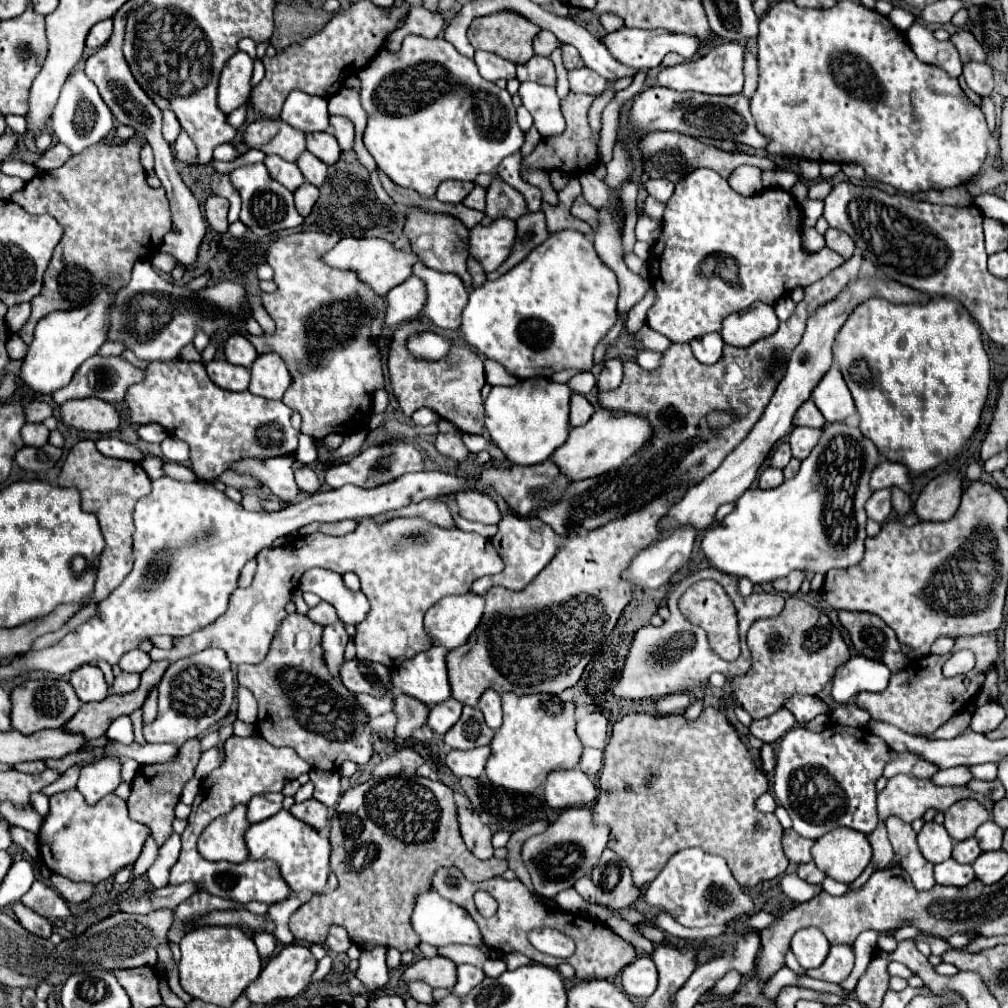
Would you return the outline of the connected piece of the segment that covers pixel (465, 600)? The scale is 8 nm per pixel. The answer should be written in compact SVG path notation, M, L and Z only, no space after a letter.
M473 593L449 595L437 601L425 613L423 625L433 645L441 645L451 651L467 643L469 635L479 625L481 615L483 615L483 597Z

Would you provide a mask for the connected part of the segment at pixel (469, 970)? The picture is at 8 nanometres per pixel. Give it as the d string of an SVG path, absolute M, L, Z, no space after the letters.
M457 965L457 983L453 987L453 995L465 997L471 987L481 983L485 979L483 969L475 965Z

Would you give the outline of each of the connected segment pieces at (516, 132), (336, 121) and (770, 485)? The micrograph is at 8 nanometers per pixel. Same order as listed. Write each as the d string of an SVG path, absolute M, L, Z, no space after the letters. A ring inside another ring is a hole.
M407 35L399 51L381 49L357 77L361 79L361 105L367 111L367 129L363 135L367 151L393 183L415 189L423 197L433 197L441 181L473 181L479 173L495 173L499 163L517 153L525 141L507 89L485 81L475 61L461 55L443 37L425 39L421 35Z
M329 117L329 125L331 125L331 135L339 141L339 147L343 151L353 147L353 123L347 117Z
M769 467L769 469L765 469L761 475L759 475L759 487L761 489L775 489L775 487L779 487L781 483L783 483L783 471L781 469L773 469L773 467Z

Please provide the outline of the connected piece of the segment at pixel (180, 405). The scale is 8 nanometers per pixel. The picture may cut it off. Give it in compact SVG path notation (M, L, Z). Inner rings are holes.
M177 359L173 363L149 363L145 369L145 377L141 383L135 383L125 393L125 405L129 409L129 419L137 425L159 423L167 429L169 435L177 435L191 447L191 469L199 479L213 479L219 477L229 463L243 459L243 457L277 457L277 455L291 455L297 449L297 431L291 427L291 409L283 401L265 399L253 395L249 391L233 393L221 391L205 371L203 363L197 361L183 361Z

